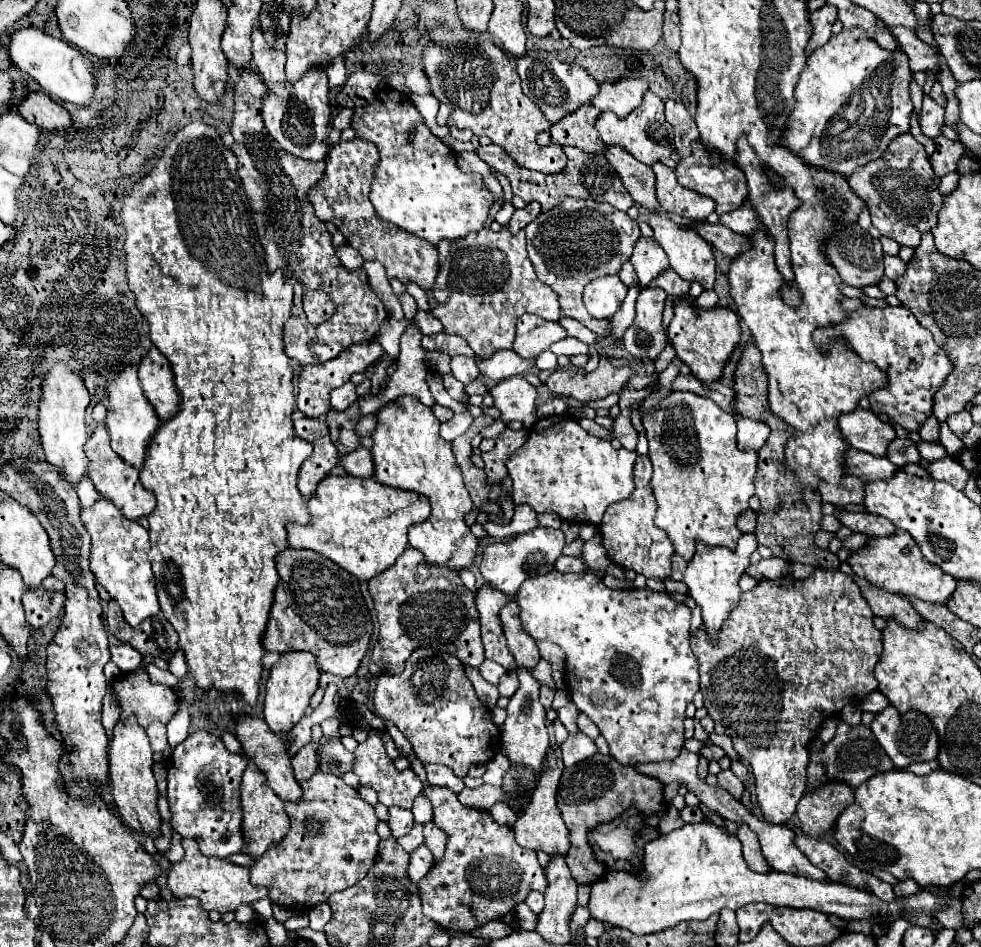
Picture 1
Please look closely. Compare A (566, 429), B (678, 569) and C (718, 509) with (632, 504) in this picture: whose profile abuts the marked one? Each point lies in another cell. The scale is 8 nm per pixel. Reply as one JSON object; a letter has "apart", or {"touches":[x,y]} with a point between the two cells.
{"A":{"touches":[625,498]},"B":{"touches":[670,564]},"C":{"touches":[656,506]}}

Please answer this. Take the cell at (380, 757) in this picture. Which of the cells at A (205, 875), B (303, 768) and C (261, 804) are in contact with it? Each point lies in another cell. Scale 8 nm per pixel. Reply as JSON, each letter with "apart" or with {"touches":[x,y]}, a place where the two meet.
{"A":"apart","B":"apart","C":"apart"}

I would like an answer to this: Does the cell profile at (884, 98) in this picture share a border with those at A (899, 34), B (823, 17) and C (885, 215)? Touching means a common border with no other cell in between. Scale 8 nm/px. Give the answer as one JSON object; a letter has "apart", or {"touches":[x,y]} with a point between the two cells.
{"A":{"touches":[907,59]},"B":{"touches":[820,47]},"C":{"touches":[880,155]}}

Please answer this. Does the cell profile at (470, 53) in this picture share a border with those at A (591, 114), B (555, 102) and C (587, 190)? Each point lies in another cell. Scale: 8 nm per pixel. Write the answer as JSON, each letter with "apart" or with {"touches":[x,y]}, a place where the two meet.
{"A":{"touches":[550,143]},"B":{"touches":[527,96]},"C":{"touches":[527,168]}}

